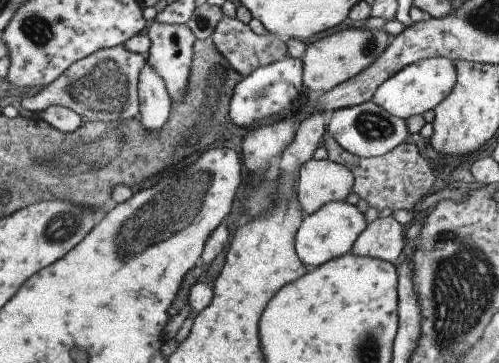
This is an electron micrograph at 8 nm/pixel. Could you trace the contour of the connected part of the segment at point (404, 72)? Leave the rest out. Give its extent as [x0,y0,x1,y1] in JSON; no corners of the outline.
[370,57,456,120]

